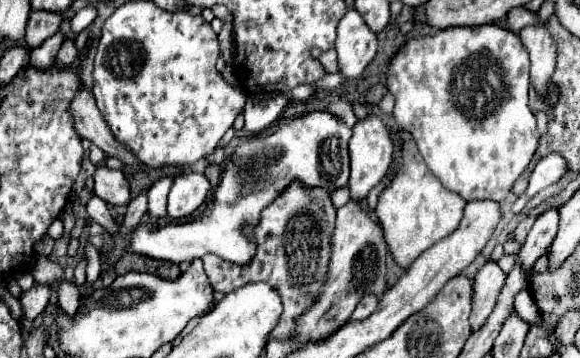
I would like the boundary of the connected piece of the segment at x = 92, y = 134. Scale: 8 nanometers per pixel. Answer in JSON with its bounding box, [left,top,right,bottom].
[70,85,138,165]

